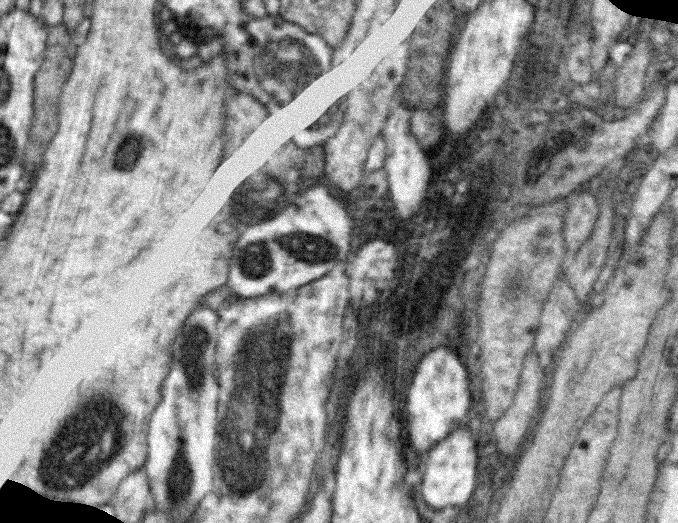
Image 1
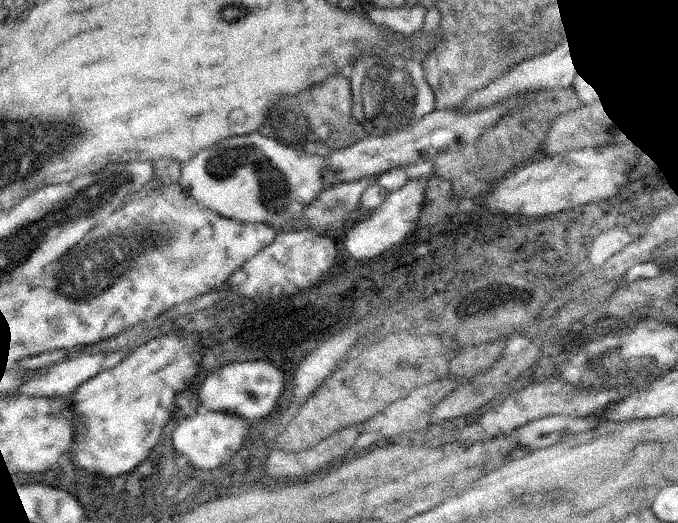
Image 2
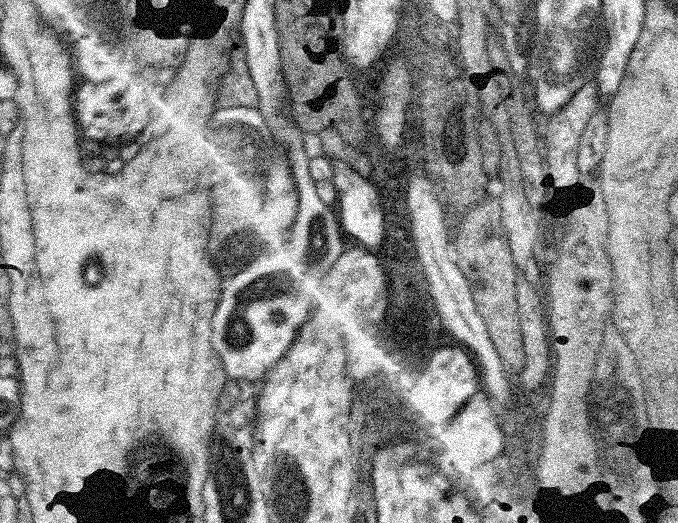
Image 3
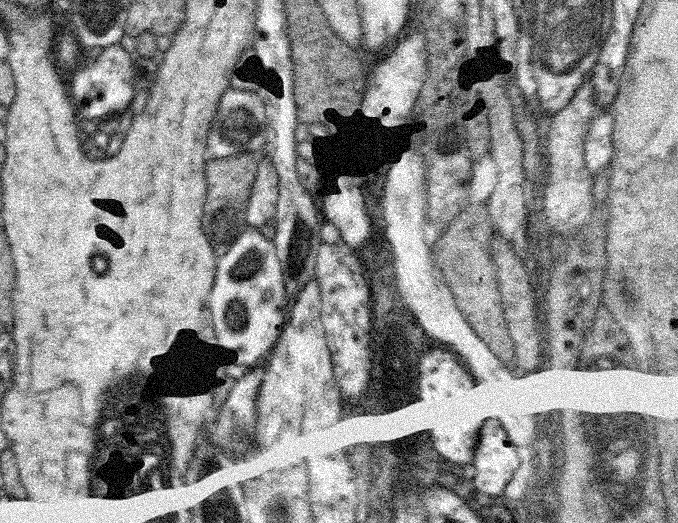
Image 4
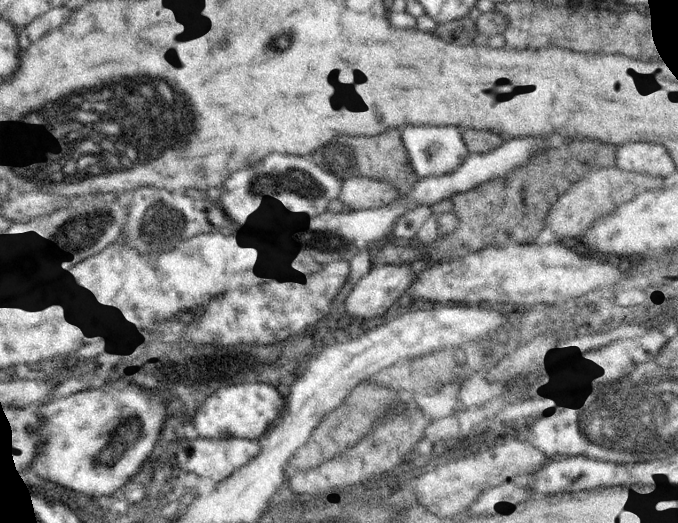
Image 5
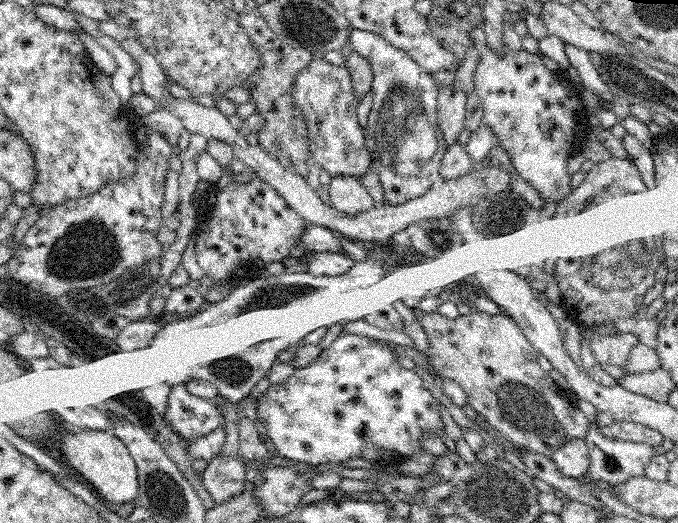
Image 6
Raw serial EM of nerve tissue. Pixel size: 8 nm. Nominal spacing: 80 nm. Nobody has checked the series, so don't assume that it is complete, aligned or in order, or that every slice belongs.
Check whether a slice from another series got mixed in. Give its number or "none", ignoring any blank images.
6

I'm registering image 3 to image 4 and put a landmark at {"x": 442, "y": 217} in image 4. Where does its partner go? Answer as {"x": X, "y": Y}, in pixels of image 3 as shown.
{"x": 459, "y": 226}

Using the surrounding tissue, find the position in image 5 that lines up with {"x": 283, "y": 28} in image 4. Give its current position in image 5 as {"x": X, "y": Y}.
{"x": 542, "y": 156}

